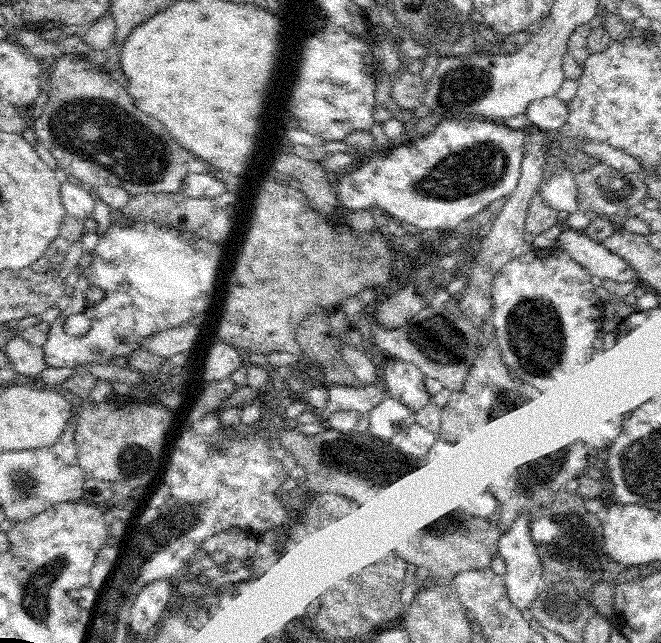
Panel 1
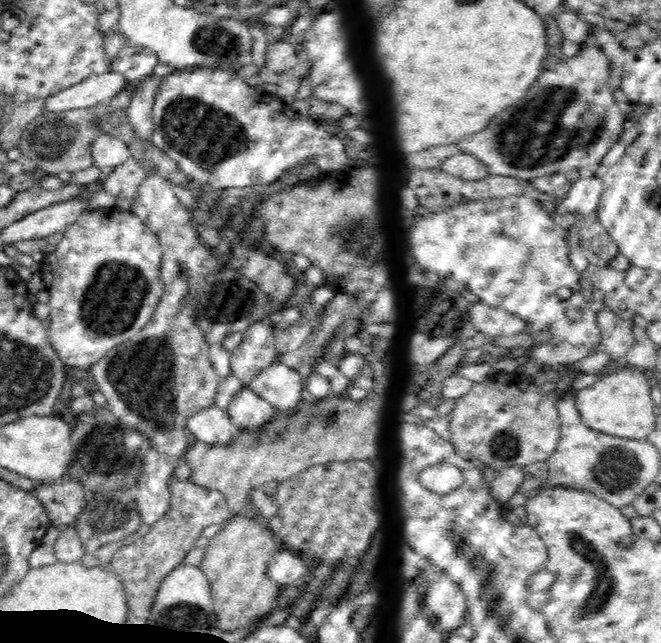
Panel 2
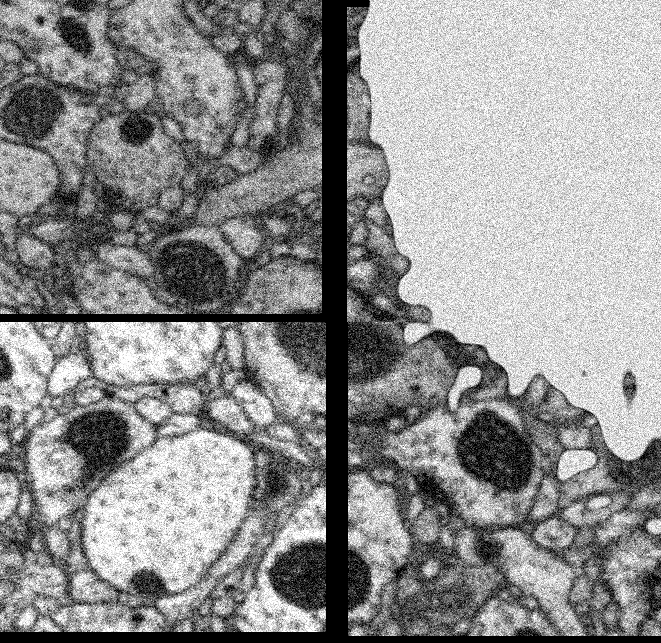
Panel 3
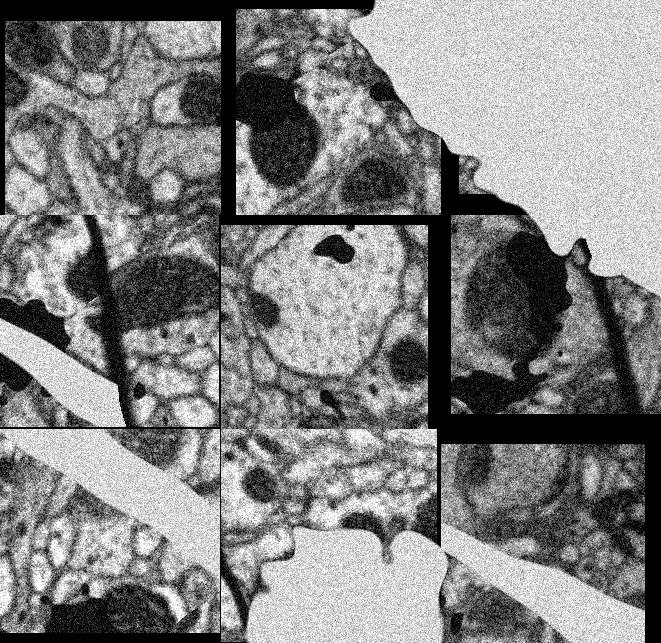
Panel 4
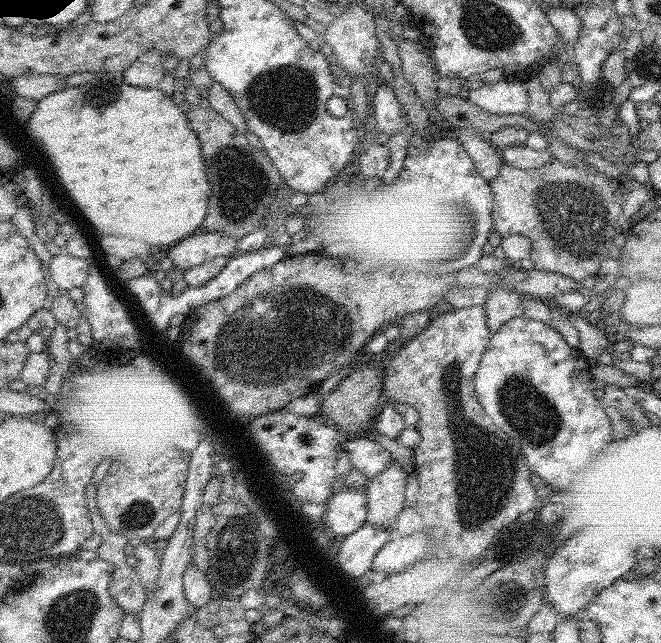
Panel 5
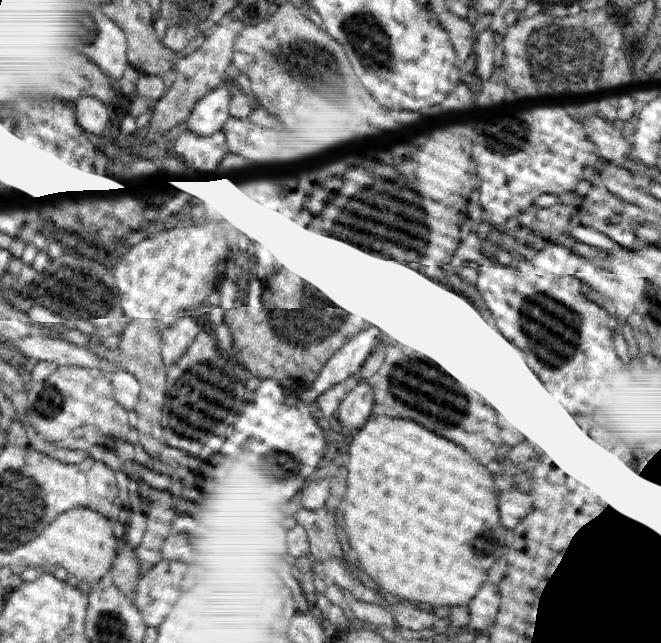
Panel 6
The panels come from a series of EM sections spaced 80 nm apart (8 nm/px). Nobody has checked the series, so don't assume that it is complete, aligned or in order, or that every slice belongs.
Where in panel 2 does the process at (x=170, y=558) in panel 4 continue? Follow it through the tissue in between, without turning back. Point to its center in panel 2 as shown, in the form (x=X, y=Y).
(x=120, y=182)

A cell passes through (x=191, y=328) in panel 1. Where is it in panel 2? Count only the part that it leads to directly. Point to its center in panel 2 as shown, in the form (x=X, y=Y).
(x=490, y=320)

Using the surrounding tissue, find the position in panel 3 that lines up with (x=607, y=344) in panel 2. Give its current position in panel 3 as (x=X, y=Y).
(x=37, y=234)

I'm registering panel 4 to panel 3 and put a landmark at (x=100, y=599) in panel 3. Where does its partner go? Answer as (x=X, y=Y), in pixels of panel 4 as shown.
(x=252, y=352)

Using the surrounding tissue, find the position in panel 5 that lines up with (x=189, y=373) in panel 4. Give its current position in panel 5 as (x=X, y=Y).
(x=392, y=503)

